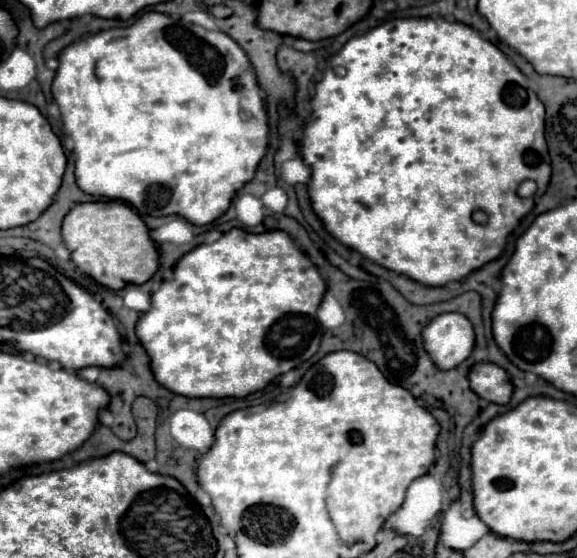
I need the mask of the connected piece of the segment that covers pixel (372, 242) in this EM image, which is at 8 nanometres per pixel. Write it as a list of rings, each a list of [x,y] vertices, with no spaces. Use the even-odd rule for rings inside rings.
[[[442,17],[398,18],[386,21],[360,37],[352,37],[338,53],[334,53],[326,61],[326,67],[322,69],[322,79],[316,83],[316,93],[310,99],[310,103],[312,103],[312,115],[304,125],[304,135],[298,141],[298,145],[304,163],[312,171],[308,183],[308,195],[314,213],[320,217],[328,233],[342,245],[358,251],[362,257],[390,271],[404,273],[424,285],[440,287],[450,281],[460,281],[468,273],[480,269],[484,263],[496,259],[506,247],[506,237],[514,231],[520,219],[534,205],[532,199],[516,197],[518,185],[524,179],[532,179],[536,181],[540,191],[548,187],[550,159],[548,159],[548,145],[544,139],[544,105],[532,91],[528,77],[522,75],[520,69],[512,65],[496,45],[482,39],[476,29],[464,23],[446,21]],[[334,65],[342,65],[346,69],[346,75],[344,77],[334,75],[332,71]],[[476,209],[488,213],[486,225],[478,225],[472,221],[472,213]]]

